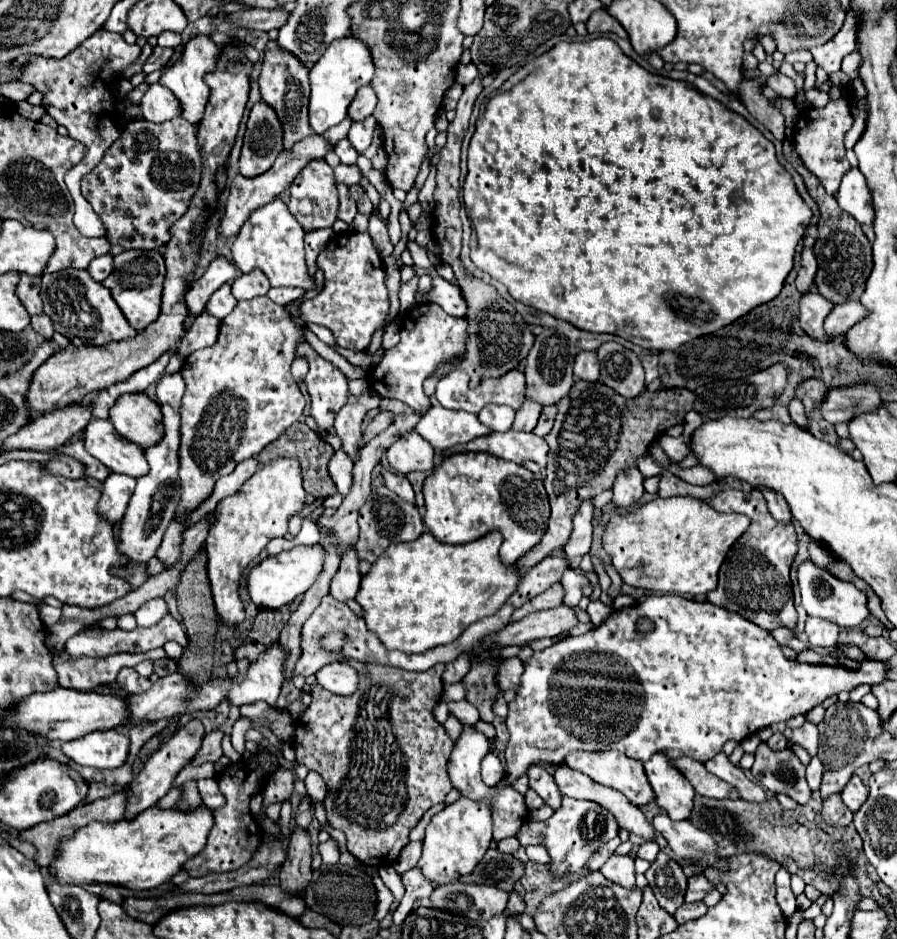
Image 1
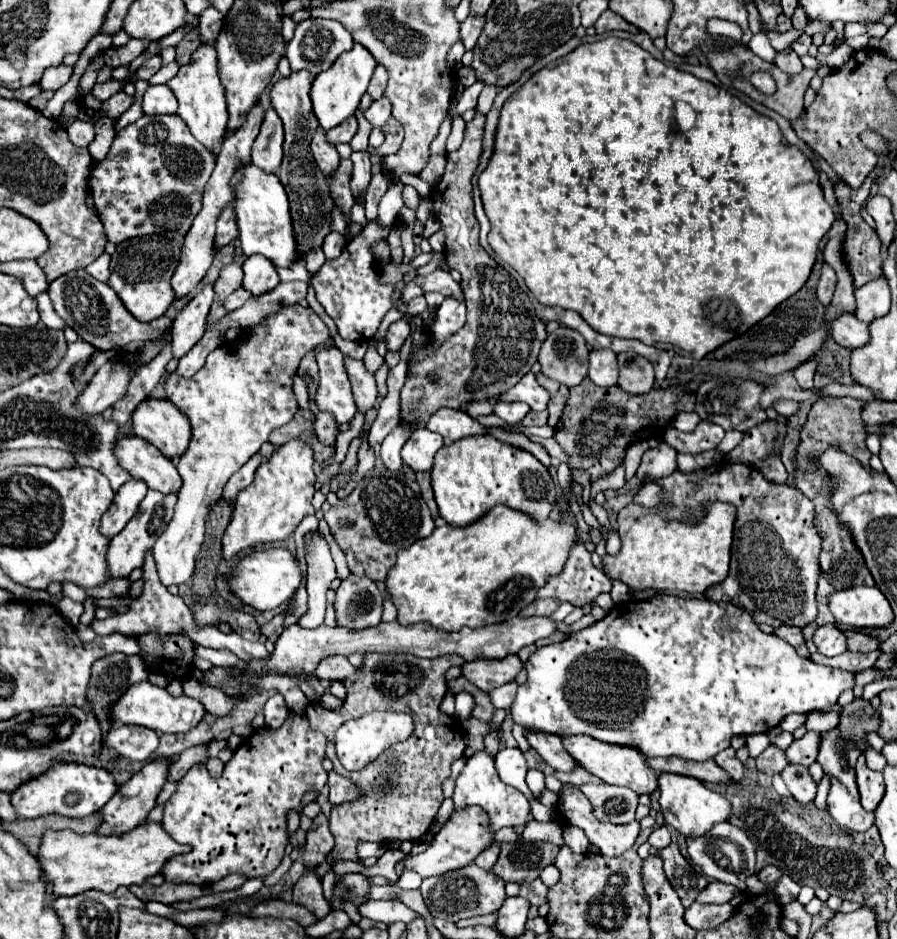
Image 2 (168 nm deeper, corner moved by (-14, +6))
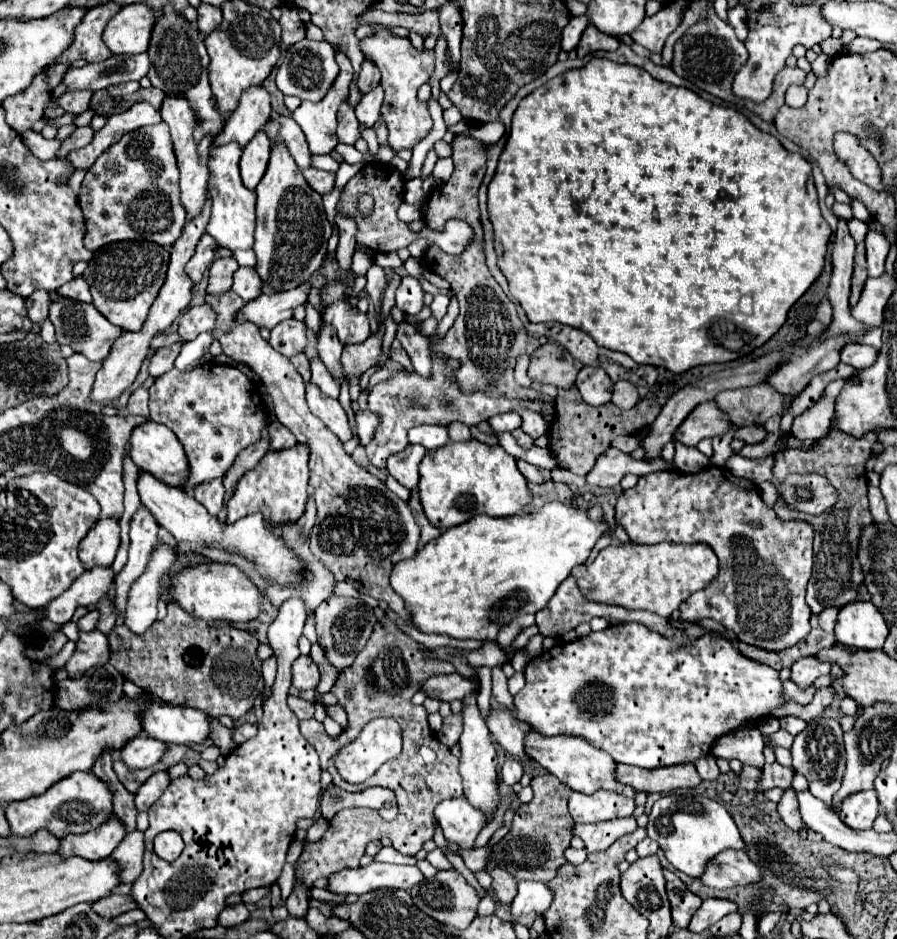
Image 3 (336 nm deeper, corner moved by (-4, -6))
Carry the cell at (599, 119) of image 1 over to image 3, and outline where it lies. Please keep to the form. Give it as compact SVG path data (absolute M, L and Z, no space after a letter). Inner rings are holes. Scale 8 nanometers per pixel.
M592 57L584 67L580 69L570 69L558 77L554 77L552 81L548 81L546 85L534 89L530 95L526 95L518 109L514 111L512 117L512 129L506 141L506 147L498 159L498 167L496 167L496 175L488 185L488 213L490 213L490 223L494 227L494 248L498 256L498 269L504 273L504 277L508 279L510 285L510 293L512 297L522 305L522 309L526 311L528 319L532 323L544 323L544 321L558 321L564 325L570 325L574 329L580 329L584 333L588 333L600 347L612 349L612 351L620 351L630 355L634 361L642 363L642 365L654 365L654 367L666 367L672 373L684 373L692 367L698 365L708 365L708 363L724 363L724 361L732 361L738 359L742 355L752 353L756 347L764 345L786 321L788 309L800 299L800 295L814 283L814 279L820 275L822 267L824 267L824 255L828 249L828 239L830 239L830 225L822 219L820 215L820 207L818 207L818 197L816 197L816 187L814 187L814 179L812 179L812 167L810 163L798 155L798 153L788 153L780 141L760 129L756 129L748 117L744 117L742 113L738 113L732 107L720 107L714 105L710 101L704 101L702 97L698 97L694 91L686 89L686 87L674 87L668 83L662 83L658 79L654 79L650 73L646 73L644 69L636 67L636 65L620 65L614 63L610 59L604 57Z

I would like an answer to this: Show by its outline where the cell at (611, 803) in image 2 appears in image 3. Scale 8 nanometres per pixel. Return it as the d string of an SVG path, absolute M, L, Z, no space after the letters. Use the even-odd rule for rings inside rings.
M598 791L592 795L572 793L570 795L570 815L578 819L578 823L600 823L622 819L634 813L634 801L622 797L614 791Z

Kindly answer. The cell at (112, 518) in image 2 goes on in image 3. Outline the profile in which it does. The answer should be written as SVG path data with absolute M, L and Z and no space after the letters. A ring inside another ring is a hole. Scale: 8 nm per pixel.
M100 519L94 523L92 531L78 545L78 555L86 569L96 565L112 565L120 545L120 525L118 519Z

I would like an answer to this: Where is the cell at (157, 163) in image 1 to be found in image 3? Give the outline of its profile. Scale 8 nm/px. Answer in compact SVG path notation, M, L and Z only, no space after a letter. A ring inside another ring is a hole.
M166 123L140 127L136 131L126 133L118 143L110 145L94 161L94 165L88 169L84 177L84 185L80 187L78 199L88 227L84 245L90 251L98 251L100 247L114 241L134 241L134 239L150 239L152 243L158 243L162 247L174 245L174 241L180 237L186 225L186 209L180 201L178 177L180 177L180 171L176 165L172 137Z

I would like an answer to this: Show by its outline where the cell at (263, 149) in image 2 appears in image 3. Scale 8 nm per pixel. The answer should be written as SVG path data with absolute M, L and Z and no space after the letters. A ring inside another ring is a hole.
M258 131L252 141L244 147L242 151L242 181L248 189L256 189L256 185L260 183L266 165L268 165L268 157L270 157L270 139L264 131Z

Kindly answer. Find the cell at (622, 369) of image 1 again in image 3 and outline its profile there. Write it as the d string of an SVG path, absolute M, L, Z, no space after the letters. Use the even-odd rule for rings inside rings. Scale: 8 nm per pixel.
M618 381L614 383L614 395L612 395L612 403L620 409L630 409L638 403L640 395L638 395L638 389L634 383L630 381Z

